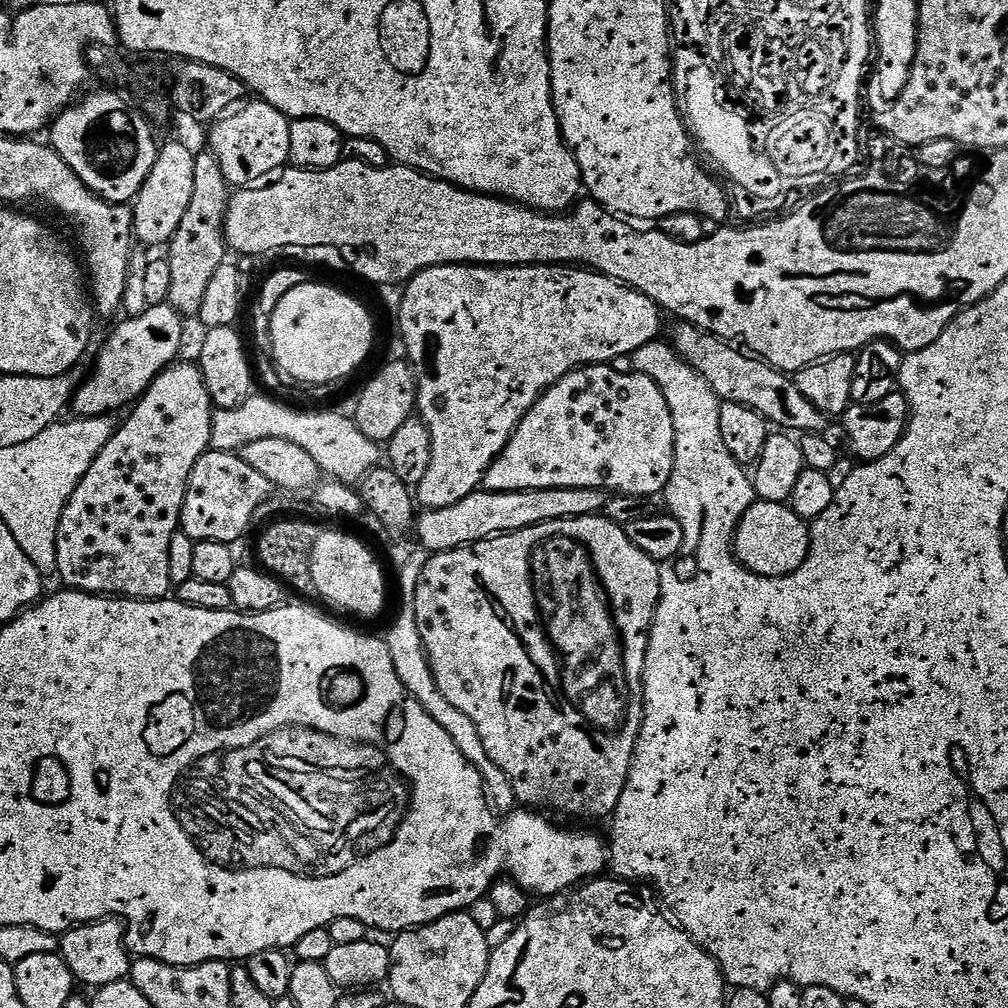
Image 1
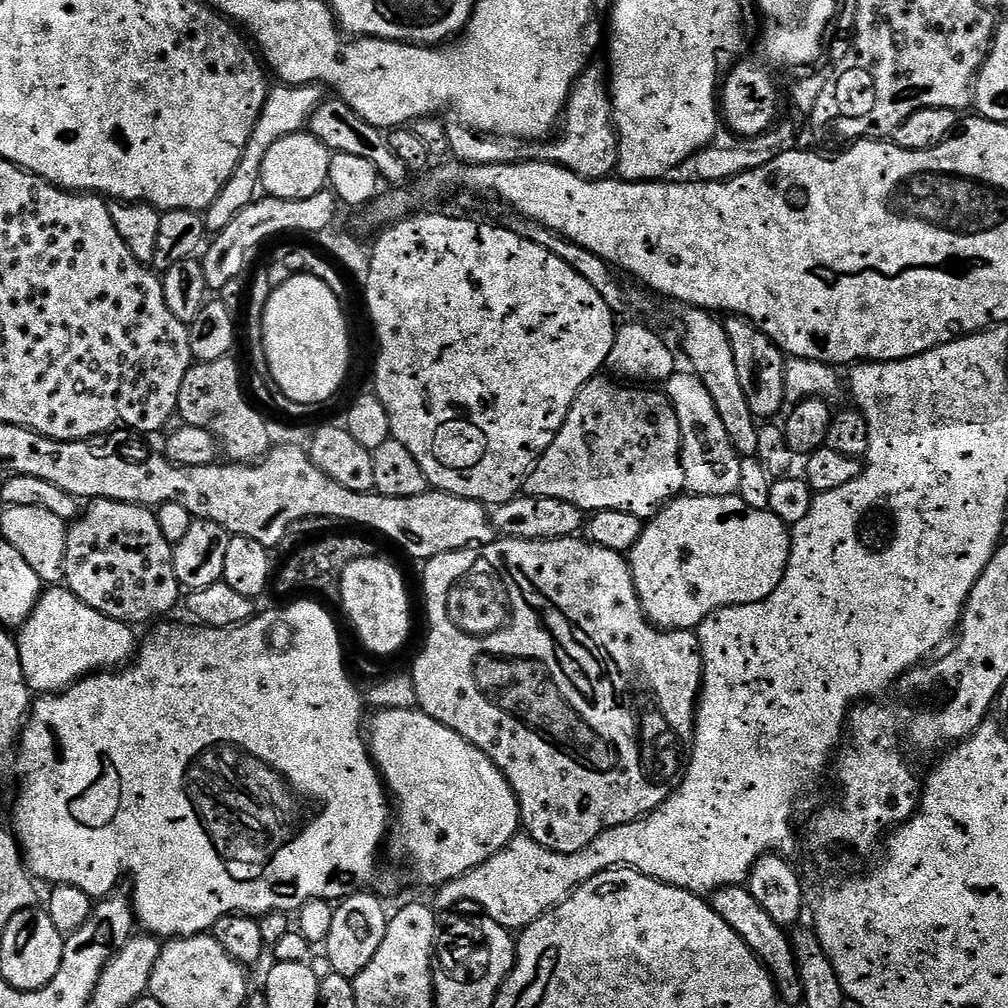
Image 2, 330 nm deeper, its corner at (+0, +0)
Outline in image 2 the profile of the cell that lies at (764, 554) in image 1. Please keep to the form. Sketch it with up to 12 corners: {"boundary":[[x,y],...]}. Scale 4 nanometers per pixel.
{"boundary":[[681,495],[627,553],[648,623],[699,629],[788,569],[782,518]]}

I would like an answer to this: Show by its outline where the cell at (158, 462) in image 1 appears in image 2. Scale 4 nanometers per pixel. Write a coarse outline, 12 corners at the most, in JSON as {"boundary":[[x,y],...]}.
{"boundary":[[94,500],[64,584],[129,626],[181,603],[151,508]]}

